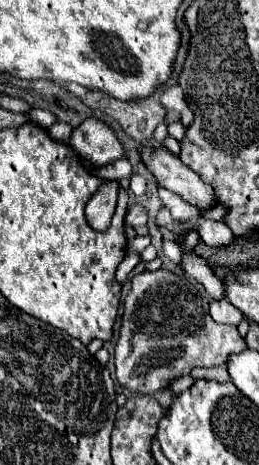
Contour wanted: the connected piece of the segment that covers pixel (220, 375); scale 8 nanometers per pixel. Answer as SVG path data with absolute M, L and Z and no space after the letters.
M226 365L222 367L212 367L212 369L194 369L192 371L192 377L196 379L216 379L216 381L230 381L230 375L228 375L228 369Z

